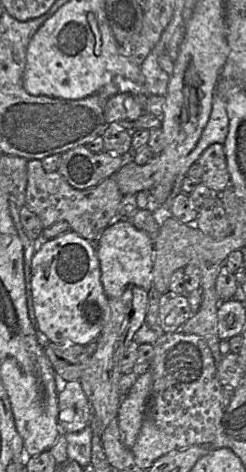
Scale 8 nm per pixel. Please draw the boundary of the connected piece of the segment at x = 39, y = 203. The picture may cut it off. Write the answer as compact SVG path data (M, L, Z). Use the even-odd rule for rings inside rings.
M28 160L25 205L40 219L43 229L56 222L65 221L70 230L89 241L97 241L101 232L118 217L119 204L123 198L113 176L97 186L78 190L72 187L56 171L46 172L41 160Z

